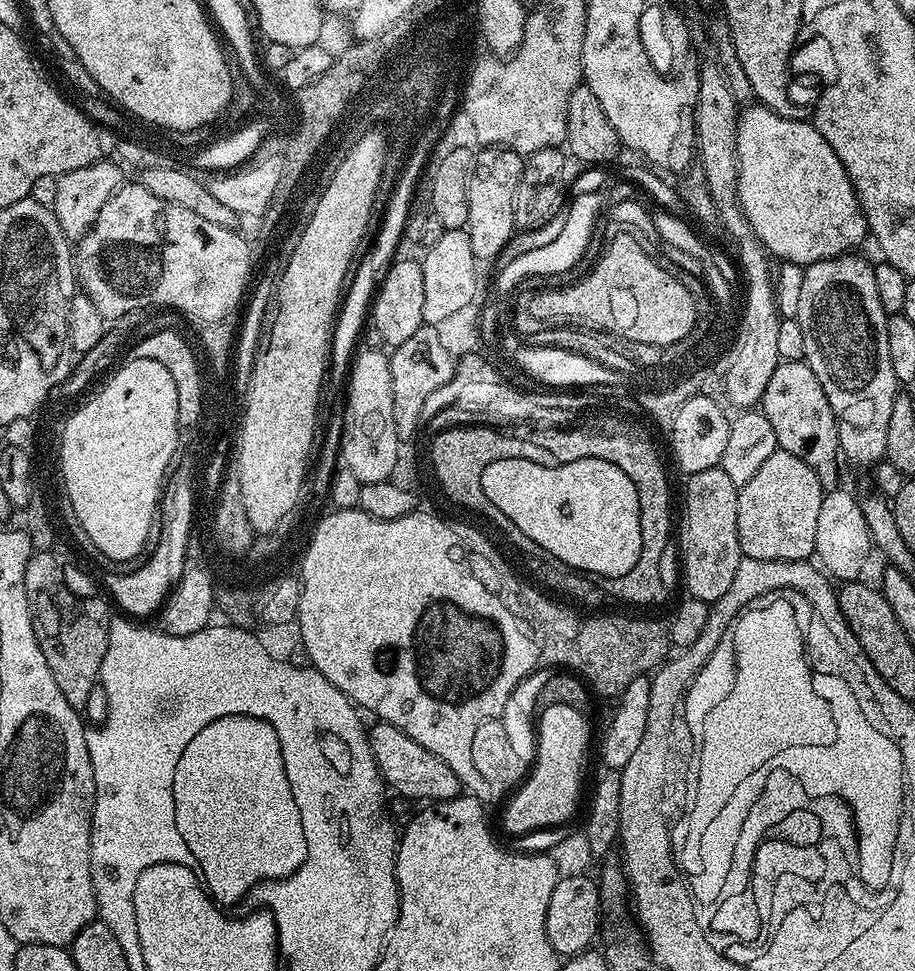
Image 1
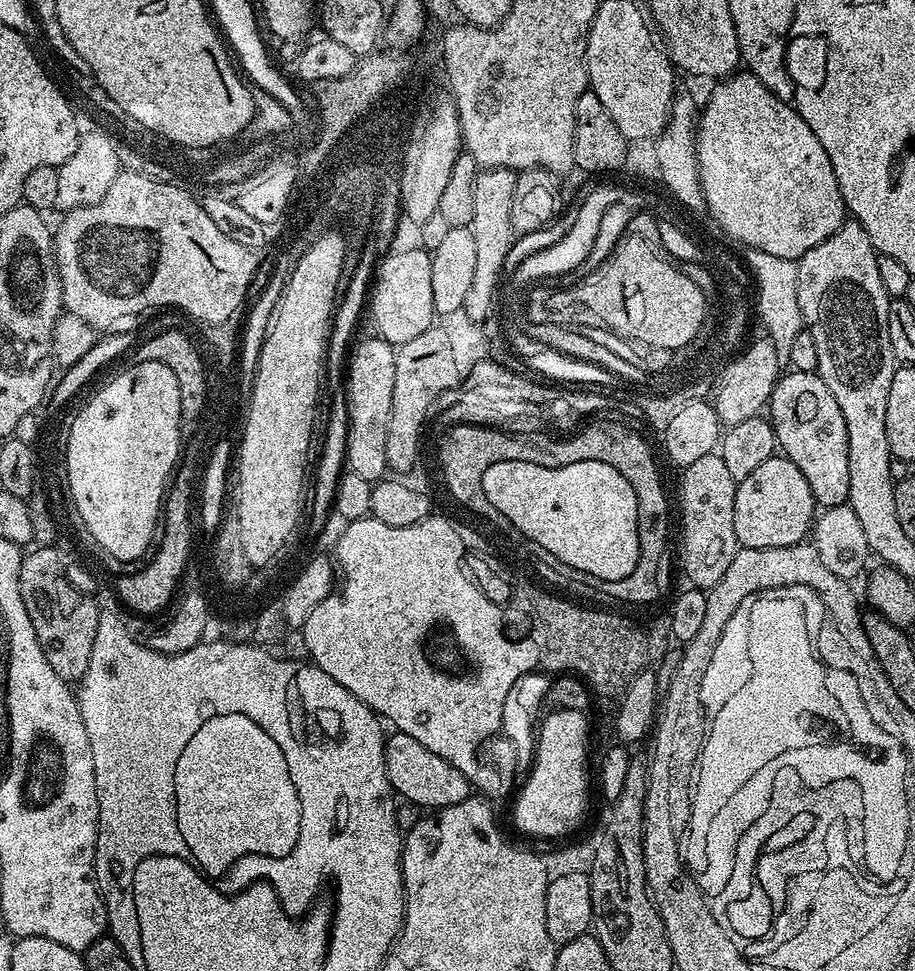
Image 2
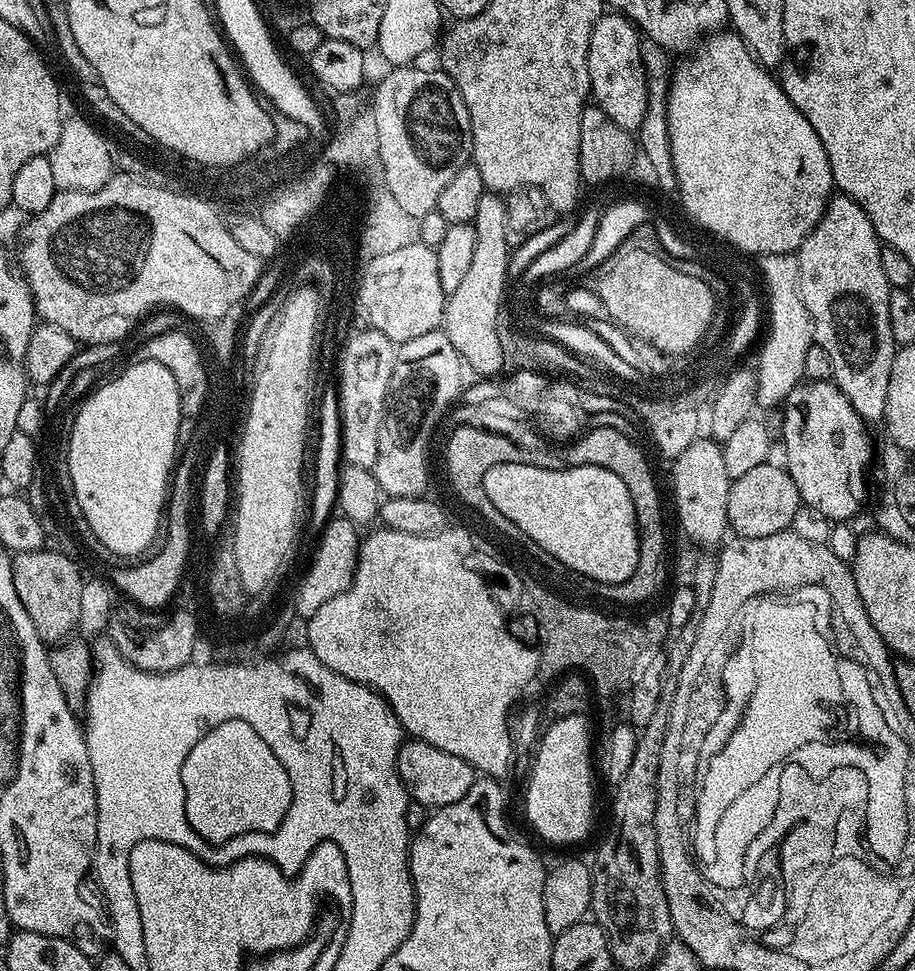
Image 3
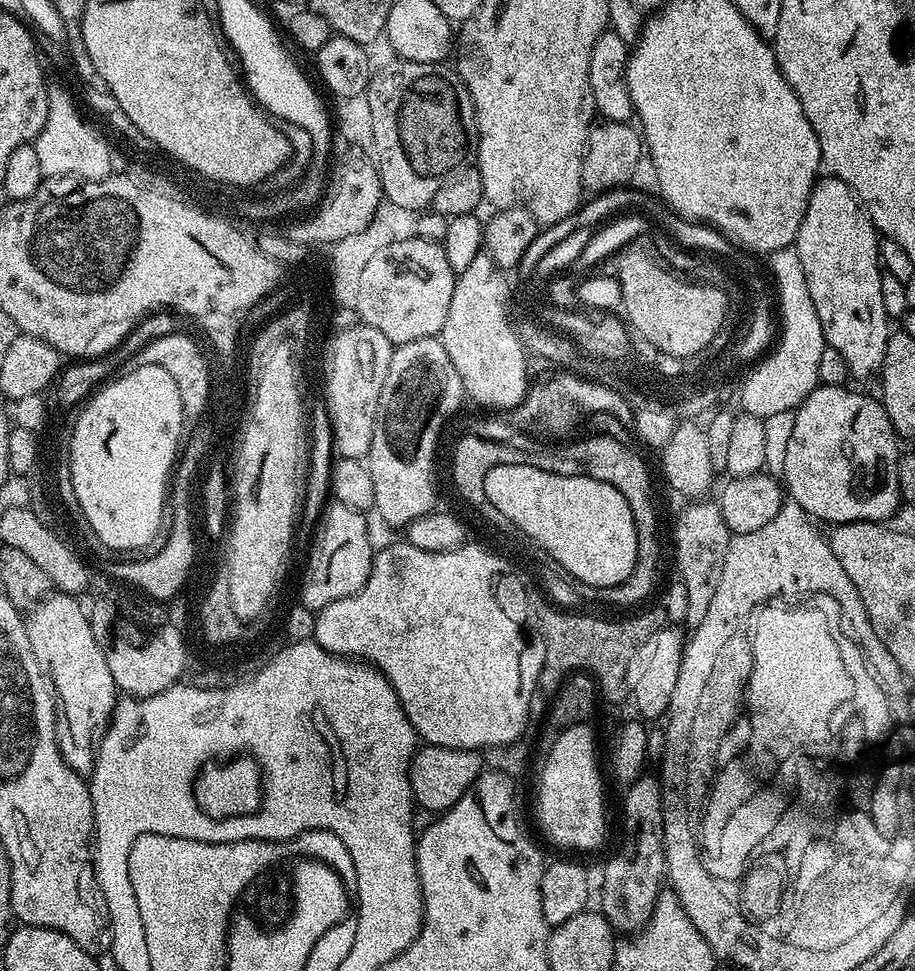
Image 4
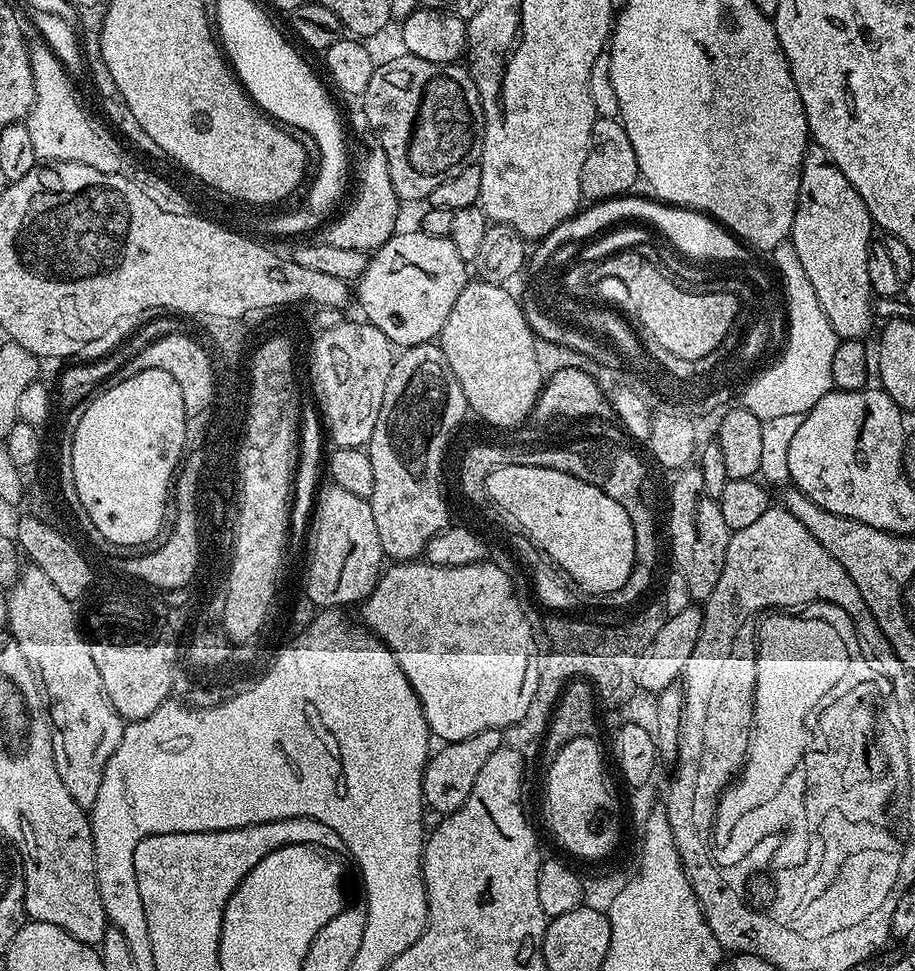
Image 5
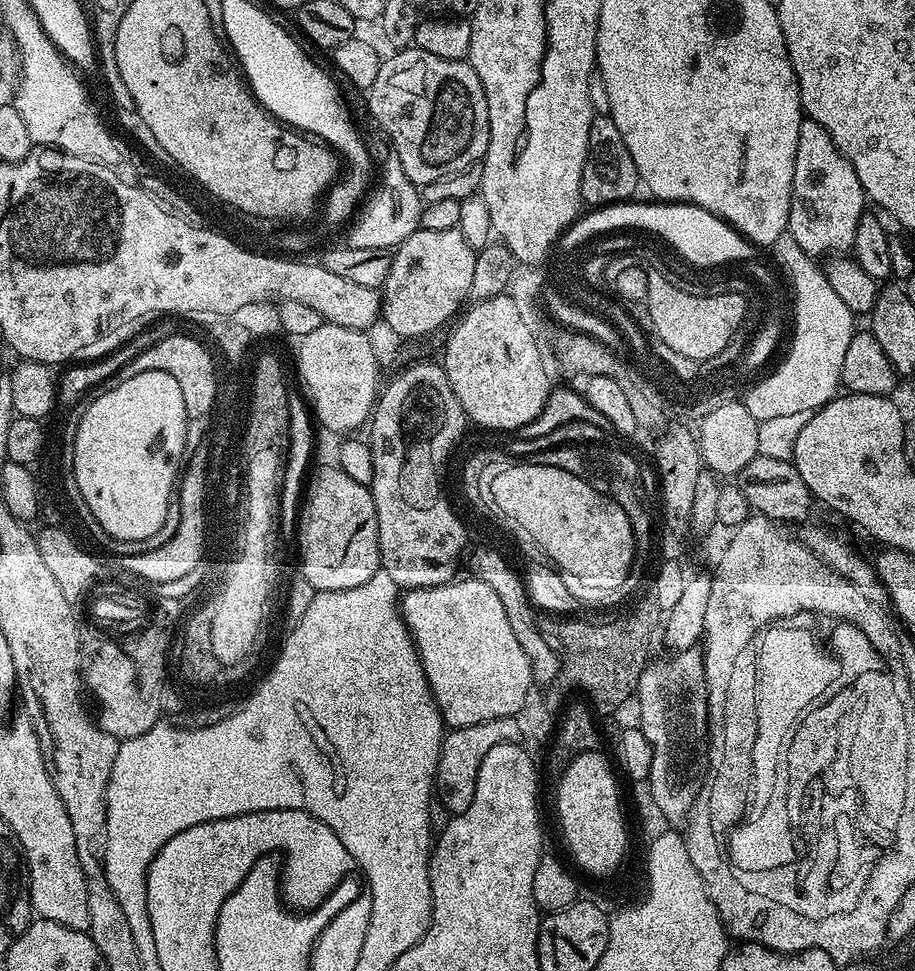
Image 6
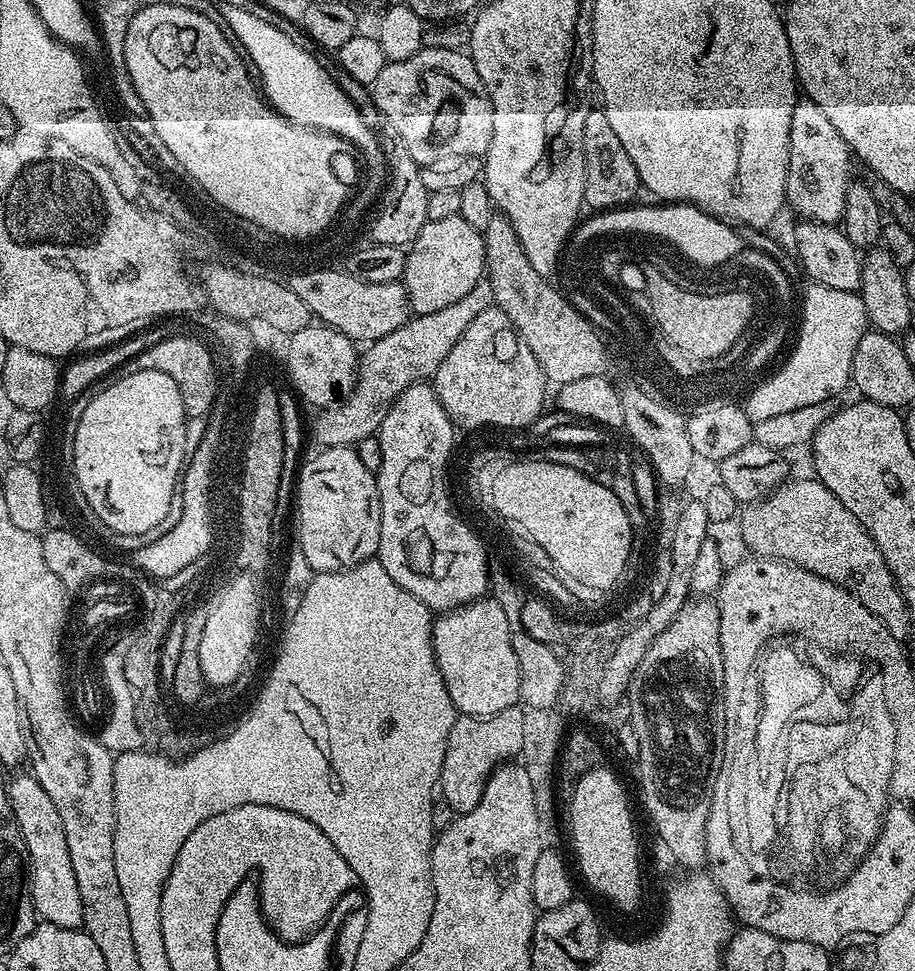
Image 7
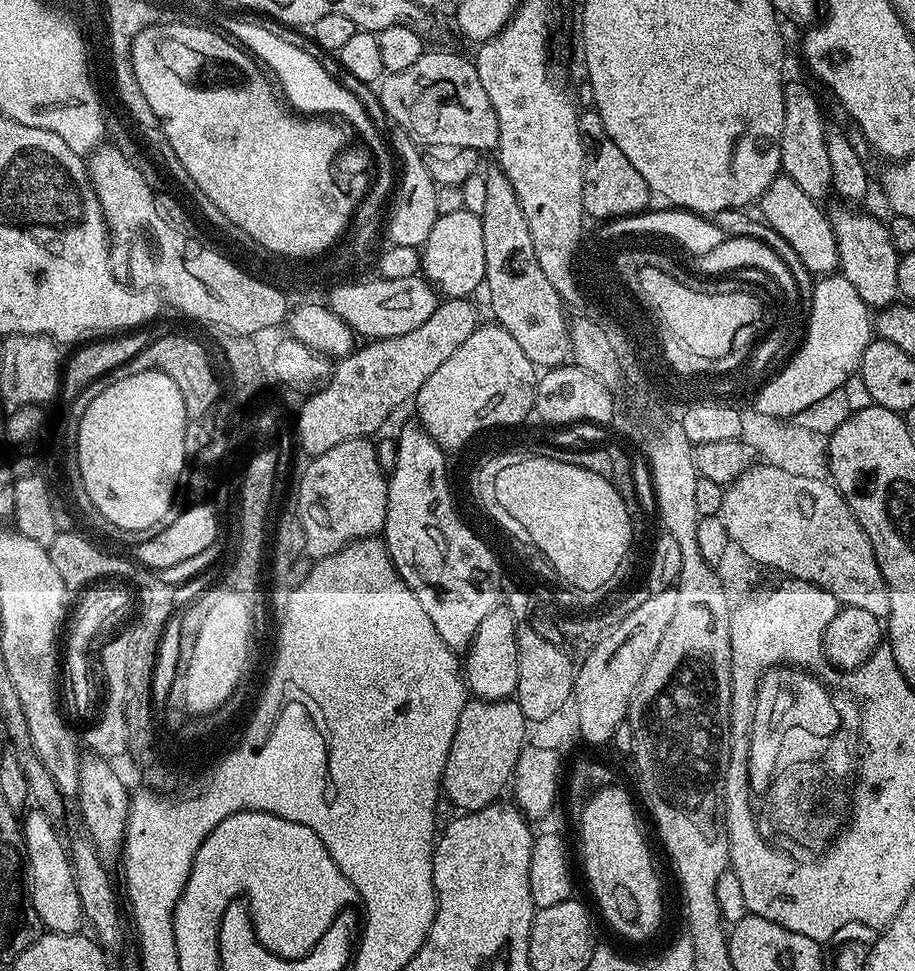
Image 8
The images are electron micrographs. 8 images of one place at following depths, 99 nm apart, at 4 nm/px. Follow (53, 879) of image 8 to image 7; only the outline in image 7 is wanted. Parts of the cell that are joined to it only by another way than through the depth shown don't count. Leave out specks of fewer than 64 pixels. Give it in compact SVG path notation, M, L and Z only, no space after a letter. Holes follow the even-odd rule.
M31 774L14 777L12 781L7 781L6 787L10 806L16 815L16 824L20 827L20 833L24 839L26 884L30 889L32 906L36 909L37 917L46 924L83 929L82 898L78 895L78 881L74 879L74 866L70 866L70 849L66 846L66 830L62 830L62 818L58 818L58 810L54 807L54 801L50 799L50 794L46 794L46 790L42 790L36 777Z

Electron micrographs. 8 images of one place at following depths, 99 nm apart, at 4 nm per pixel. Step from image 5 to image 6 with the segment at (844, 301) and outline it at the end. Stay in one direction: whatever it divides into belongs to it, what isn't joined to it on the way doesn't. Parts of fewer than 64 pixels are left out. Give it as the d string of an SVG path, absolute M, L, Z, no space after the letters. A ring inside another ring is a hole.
M801 119L798 126L798 150L794 158L794 182L792 183L792 205L788 219L788 231L806 254L813 258L831 257L833 254L851 253L854 242L854 230L866 211L866 197L854 166L834 146L830 134L817 120Z

